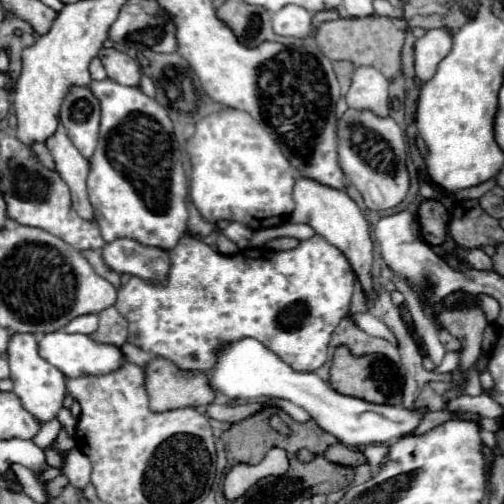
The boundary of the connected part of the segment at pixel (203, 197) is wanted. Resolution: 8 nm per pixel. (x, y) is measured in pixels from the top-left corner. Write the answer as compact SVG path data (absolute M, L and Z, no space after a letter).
M227 108L205 116L187 140L187 154L193 166L191 202L207 222L233 220L251 230L259 230L285 222L293 212L291 190L295 170L289 166L285 154L281 154L277 142L247 112Z

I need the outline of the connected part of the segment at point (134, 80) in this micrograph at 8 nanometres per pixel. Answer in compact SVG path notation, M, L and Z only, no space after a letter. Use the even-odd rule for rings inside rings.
M103 48L99 52L99 58L103 62L103 68L107 70L107 76L113 82L123 84L123 86L133 86L133 88L139 86L143 70L137 60L133 60L131 56L123 54L123 52L117 52L115 48L111 48L111 50Z

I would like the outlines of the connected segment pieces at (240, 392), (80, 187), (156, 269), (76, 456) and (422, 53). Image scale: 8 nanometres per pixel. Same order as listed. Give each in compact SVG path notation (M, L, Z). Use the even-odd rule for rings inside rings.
M243 338L225 346L219 352L217 364L207 372L209 382L215 390L227 394L229 398L283 398L293 404L305 408L311 418L329 434L333 434L345 446L363 446L373 442L395 442L407 434L411 434L421 418L429 412L423 408L405 408L391 404L371 404L361 398L337 394L325 380L321 380L315 372L295 372L291 370L277 354L267 350L255 338Z
M59 126L55 136L51 136L45 142L45 146L53 154L57 174L61 174L61 178L65 180L65 184L71 190L75 212L81 214L81 218L85 218L85 220L93 220L93 206L87 198L87 186L85 186L87 176L89 176L89 162L73 146L73 142L69 140L63 126Z
M129 238L105 244L103 258L105 264L117 274L145 278L145 282L157 282L157 286L165 282L165 274L169 274L169 254L165 250L141 246Z
M73 448L67 458L65 458L65 466L59 470L61 474L65 474L69 478L69 484L73 484L75 488L85 488L89 484L89 474L91 474L91 462L85 454L81 454L81 450Z
M429 30L415 42L415 74L421 82L427 82L437 72L437 66L445 54L453 48L453 40L445 30Z

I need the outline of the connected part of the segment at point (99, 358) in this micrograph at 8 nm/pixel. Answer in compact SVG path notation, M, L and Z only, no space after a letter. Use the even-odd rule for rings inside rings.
M61 330L43 334L39 338L39 354L49 364L59 368L67 378L79 378L79 376L87 376L87 374L109 374L113 370L119 370L127 362L127 356L123 354L123 350L119 346L101 344L101 342L95 342L91 336L67 334Z

